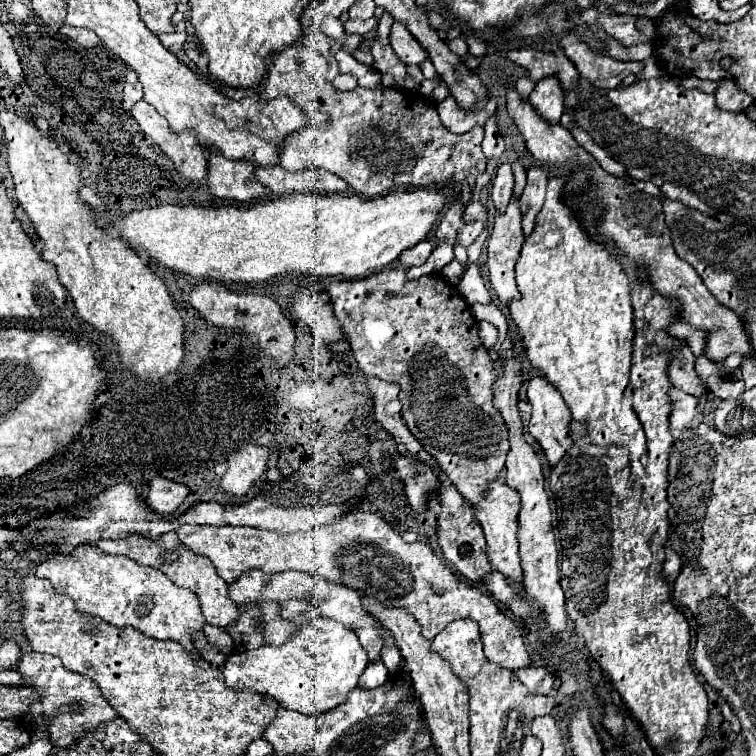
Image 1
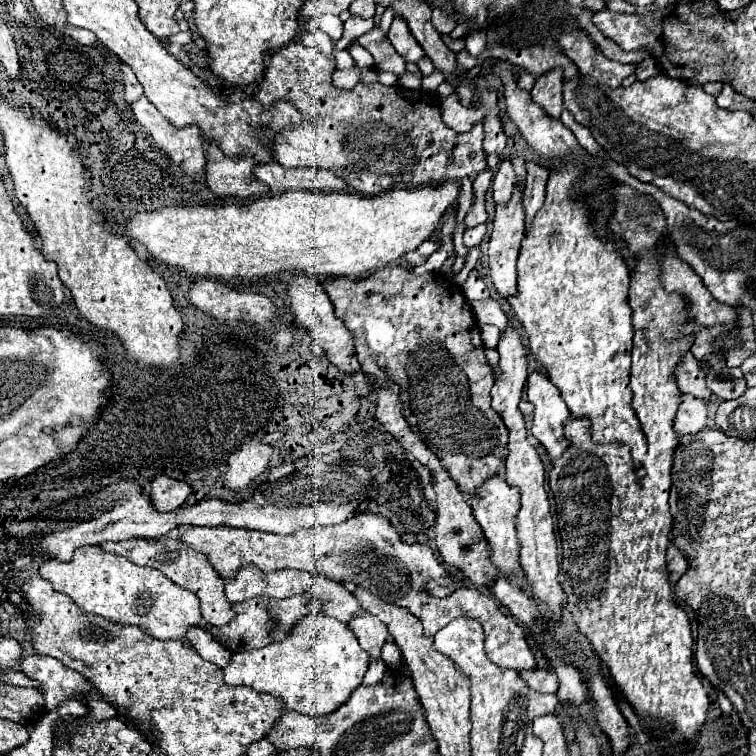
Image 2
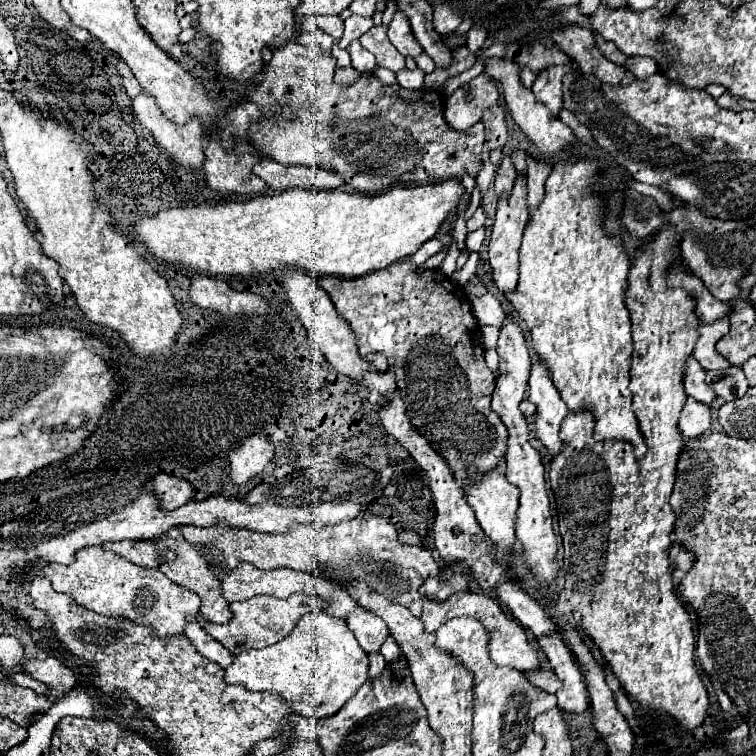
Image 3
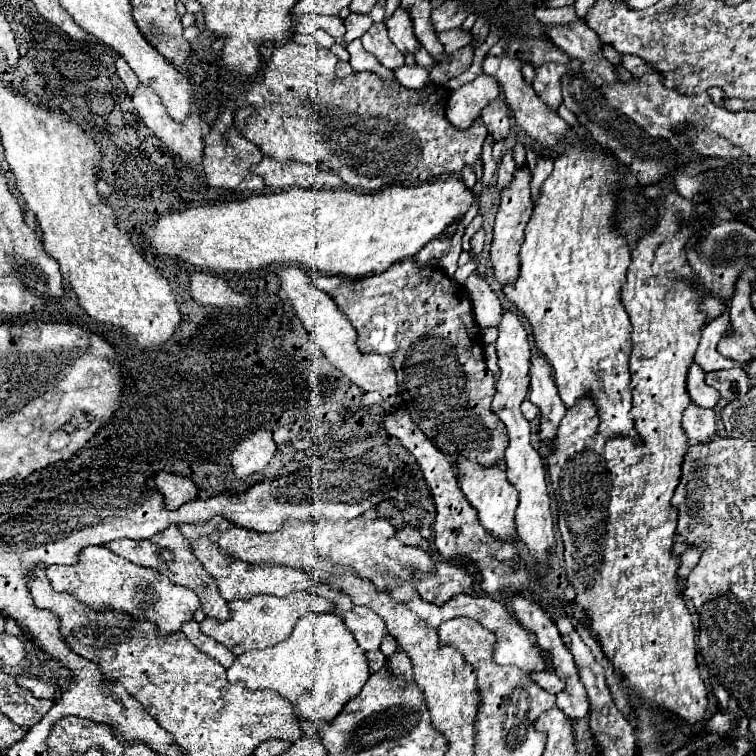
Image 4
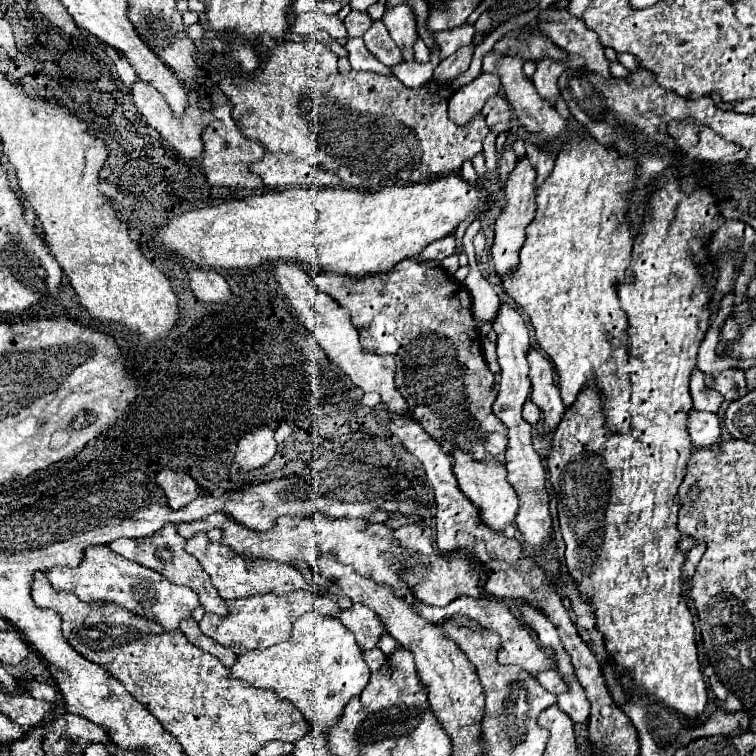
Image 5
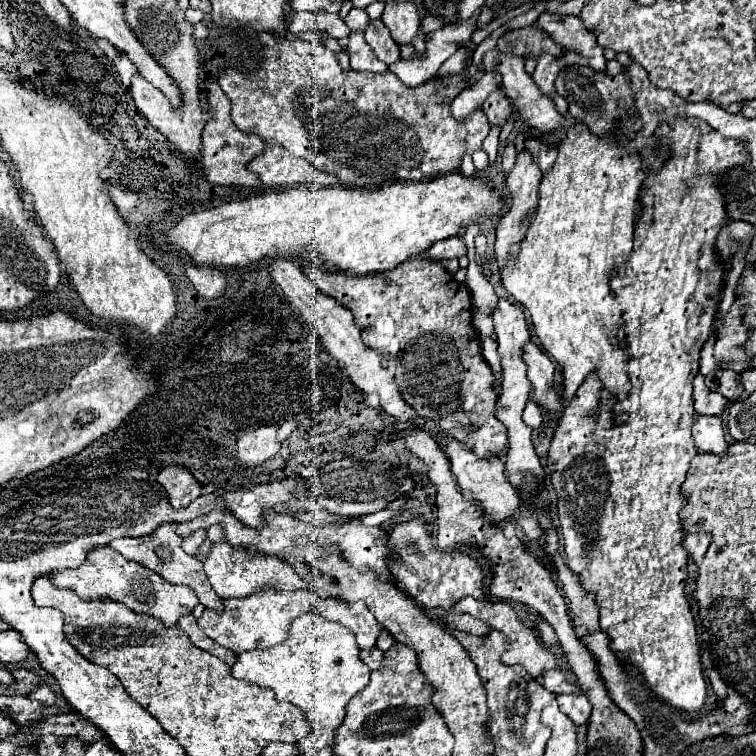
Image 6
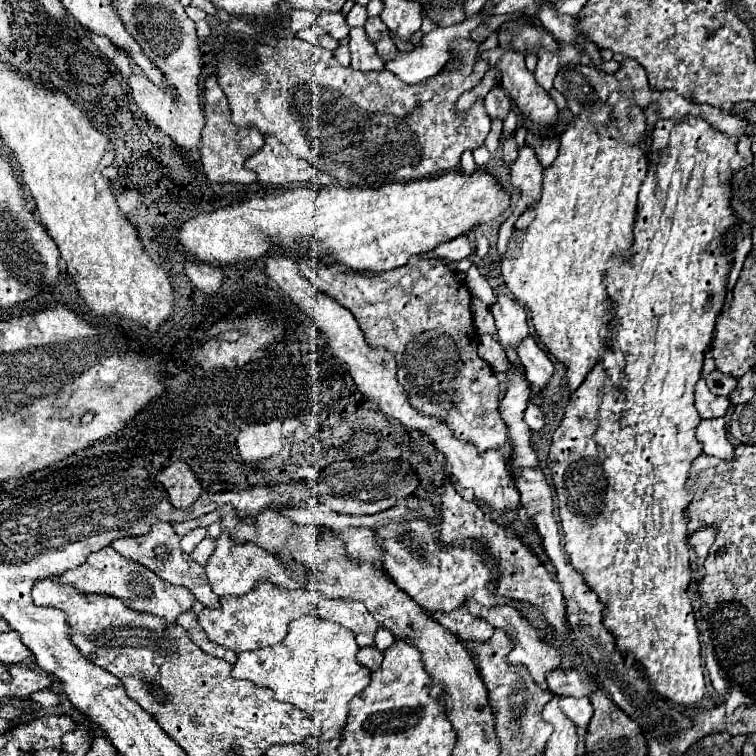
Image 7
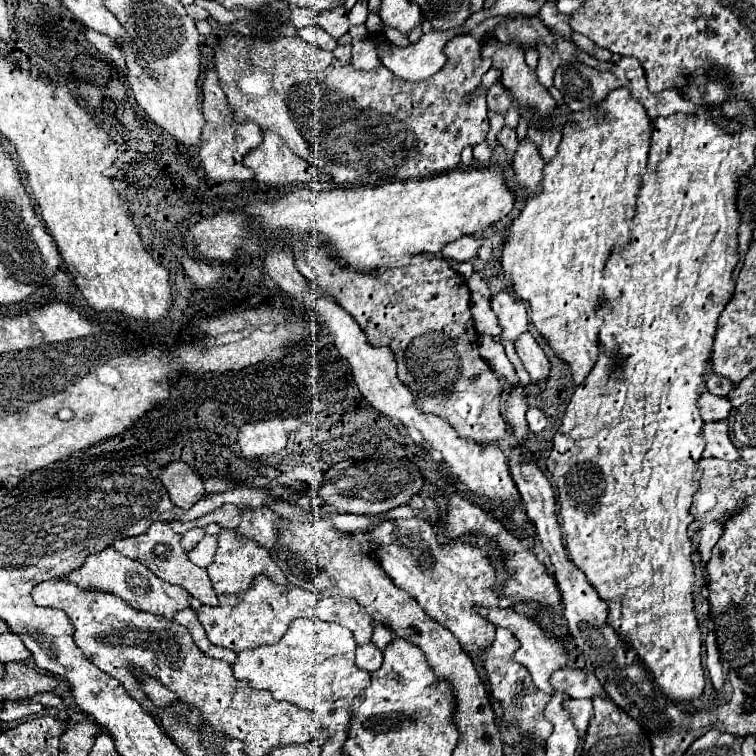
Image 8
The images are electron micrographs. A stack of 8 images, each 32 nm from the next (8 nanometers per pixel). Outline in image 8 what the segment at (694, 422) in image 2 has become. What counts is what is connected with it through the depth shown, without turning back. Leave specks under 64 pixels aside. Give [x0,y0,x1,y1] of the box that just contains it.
[700,420,738,460]

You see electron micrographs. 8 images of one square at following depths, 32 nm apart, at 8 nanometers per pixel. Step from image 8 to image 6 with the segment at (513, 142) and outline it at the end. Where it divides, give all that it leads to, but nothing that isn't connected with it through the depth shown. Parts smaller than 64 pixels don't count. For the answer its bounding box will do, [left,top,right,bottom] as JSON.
[502,144,516,174]

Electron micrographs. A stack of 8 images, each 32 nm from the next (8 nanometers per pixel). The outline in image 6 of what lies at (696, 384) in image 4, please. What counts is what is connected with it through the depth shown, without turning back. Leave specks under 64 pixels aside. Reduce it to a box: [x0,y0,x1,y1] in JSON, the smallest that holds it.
[692,374,728,416]

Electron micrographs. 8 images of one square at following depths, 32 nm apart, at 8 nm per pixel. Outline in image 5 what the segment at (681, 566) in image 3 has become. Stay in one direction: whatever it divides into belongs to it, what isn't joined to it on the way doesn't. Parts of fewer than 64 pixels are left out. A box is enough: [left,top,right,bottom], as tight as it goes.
[678,538,706,578]

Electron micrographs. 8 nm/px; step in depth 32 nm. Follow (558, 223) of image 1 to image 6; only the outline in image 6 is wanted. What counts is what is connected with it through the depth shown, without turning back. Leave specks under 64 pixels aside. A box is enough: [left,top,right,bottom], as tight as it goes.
[502,124,644,426]

